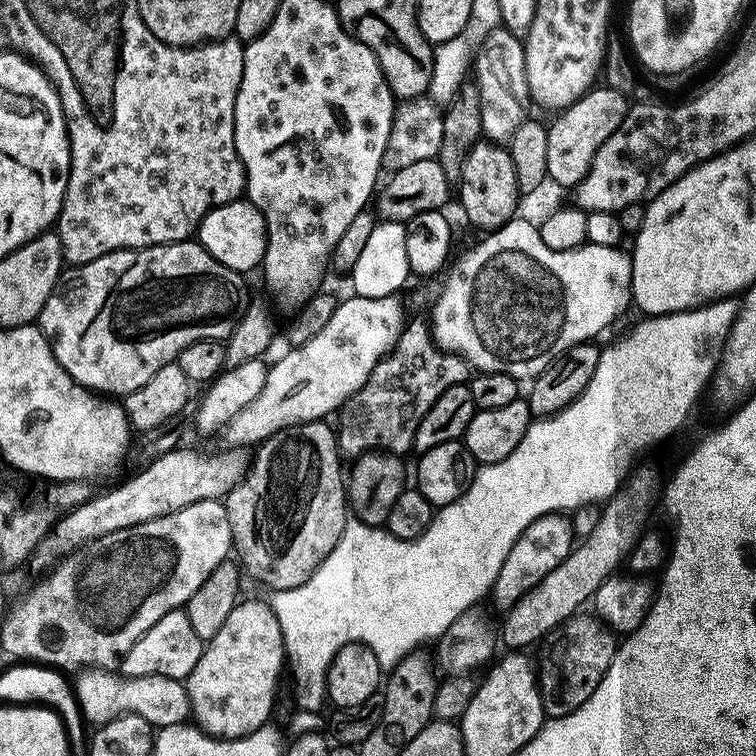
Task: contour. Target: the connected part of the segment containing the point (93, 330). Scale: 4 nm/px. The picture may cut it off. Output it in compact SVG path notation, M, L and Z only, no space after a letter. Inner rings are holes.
M195 239L149 248L124 248L94 262L72 266L63 273L56 291L42 306L38 327L52 344L52 353L84 388L108 398L123 398L146 386L162 366L173 363L190 342L227 341L250 303L244 293L245 277L222 266Z

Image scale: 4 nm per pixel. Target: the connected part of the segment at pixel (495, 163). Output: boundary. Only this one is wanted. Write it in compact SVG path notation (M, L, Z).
M481 142L470 149L460 171L458 187L460 187L460 204L464 207L464 216L476 228L495 230L517 215L516 203L522 200L522 193L518 190L518 178L514 178L514 162L510 158L507 147L499 143Z

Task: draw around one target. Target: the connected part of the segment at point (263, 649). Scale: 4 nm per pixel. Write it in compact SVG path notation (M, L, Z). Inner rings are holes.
M241 599L230 618L222 625L222 630L204 646L198 666L186 677L188 697L192 702L194 720L203 726L208 735L222 740L233 740L239 736L249 736L254 730L269 723L272 707L276 704L276 687L280 684L280 671L286 668L286 651L280 623L272 613L271 603L260 600Z

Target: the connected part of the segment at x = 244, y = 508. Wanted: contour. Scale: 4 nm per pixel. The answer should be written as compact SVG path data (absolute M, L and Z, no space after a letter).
M324 420L292 424L278 430L255 452L247 475L230 489L223 506L230 518L234 552L243 571L247 575L249 572L258 583L265 584L268 590L285 592L302 586L302 582L313 576L330 550L338 546L338 538L342 538L342 530L350 518L346 476L343 471L340 473L342 453L333 425L331 428Z

